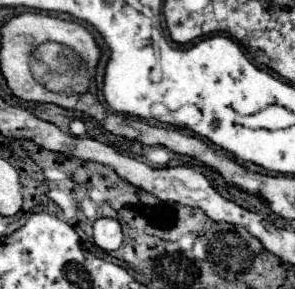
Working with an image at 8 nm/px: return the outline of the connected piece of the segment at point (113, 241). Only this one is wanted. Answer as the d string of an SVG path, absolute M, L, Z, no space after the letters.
M111 217L97 219L95 227L93 227L93 239L95 239L97 247L101 247L103 251L119 249L121 241L123 241L123 233L121 233L119 221L111 219Z

